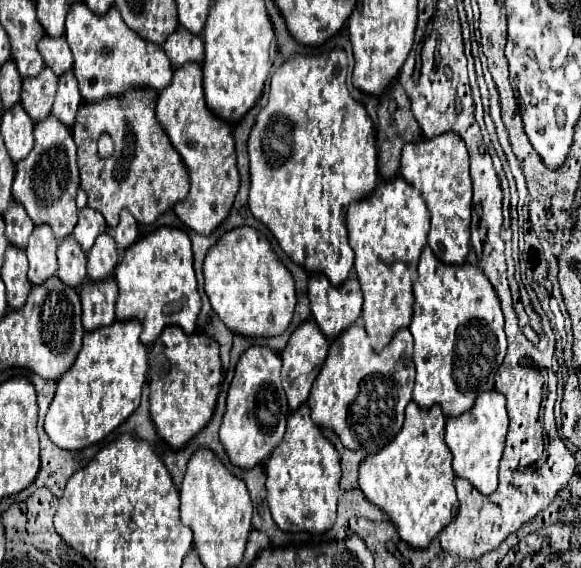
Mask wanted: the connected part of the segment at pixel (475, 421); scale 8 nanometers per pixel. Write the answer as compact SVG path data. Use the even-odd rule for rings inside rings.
M498 391L482 393L476 405L462 413L460 417L446 419L446 445L452 451L452 467L456 477L470 481L480 493L490 495L498 485L498 463L504 449L504 439L508 431L506 399Z

